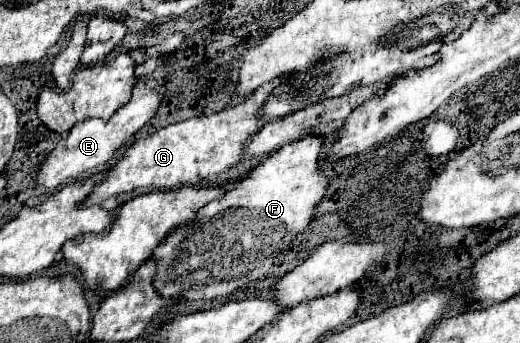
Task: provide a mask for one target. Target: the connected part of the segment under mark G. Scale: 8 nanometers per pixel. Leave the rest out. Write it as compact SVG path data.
M262 85L230 109L172 123L152 137L136 141L110 171L110 175L86 199L86 205L102 203L108 197L122 195L138 187L156 187L164 191L178 185L198 185L212 175L220 175L230 167L236 167L238 161L244 157L246 141L250 141L250 137L254 137L254 133L258 133L258 129L262 129L264 125L262 109L266 107L266 101L268 85Z

